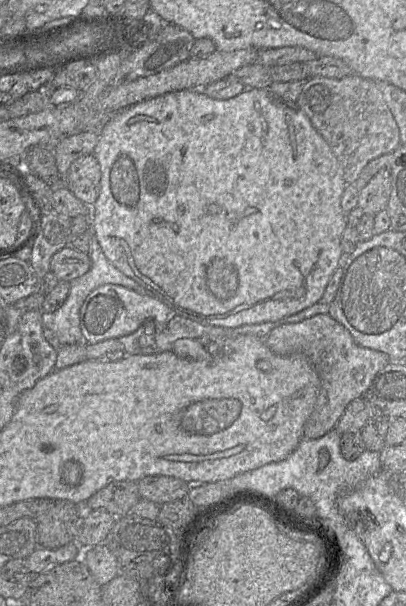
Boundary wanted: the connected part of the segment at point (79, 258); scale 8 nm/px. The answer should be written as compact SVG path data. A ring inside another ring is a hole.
M69 246L56 252L50 262L52 271L58 280L72 281L89 271L91 259L88 253L80 252Z

